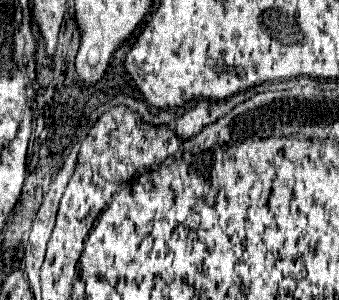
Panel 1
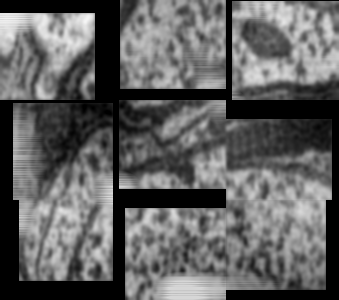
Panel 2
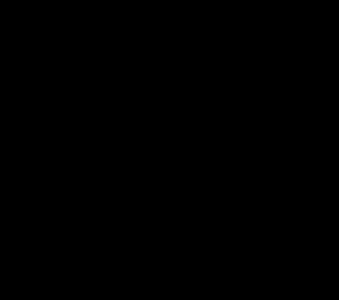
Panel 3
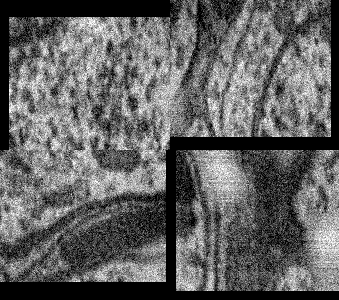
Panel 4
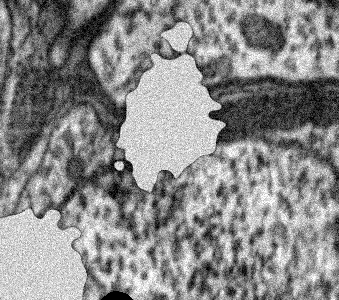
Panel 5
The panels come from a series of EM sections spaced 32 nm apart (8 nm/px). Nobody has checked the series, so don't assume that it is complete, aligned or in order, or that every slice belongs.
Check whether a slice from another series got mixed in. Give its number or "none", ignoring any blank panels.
none

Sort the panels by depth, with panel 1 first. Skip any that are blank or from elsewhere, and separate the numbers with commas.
1, 2, 5, 4

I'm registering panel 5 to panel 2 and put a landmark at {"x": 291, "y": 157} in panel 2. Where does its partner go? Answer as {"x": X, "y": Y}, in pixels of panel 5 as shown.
{"x": 287, "y": 132}

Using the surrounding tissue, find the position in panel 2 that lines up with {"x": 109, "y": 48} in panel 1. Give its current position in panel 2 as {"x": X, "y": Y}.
{"x": 65, "y": 74}

